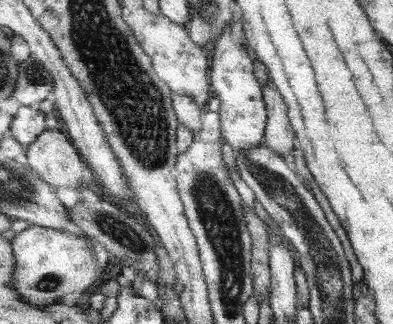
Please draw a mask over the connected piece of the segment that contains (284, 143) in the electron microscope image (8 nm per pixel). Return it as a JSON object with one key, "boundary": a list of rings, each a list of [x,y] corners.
{"boundary":[[[269,77],[269,82],[263,86],[263,97],[267,105],[267,126],[265,132],[266,146],[273,148],[277,154],[290,158],[293,152],[296,132],[288,114],[288,104],[277,90],[275,82]]]}

